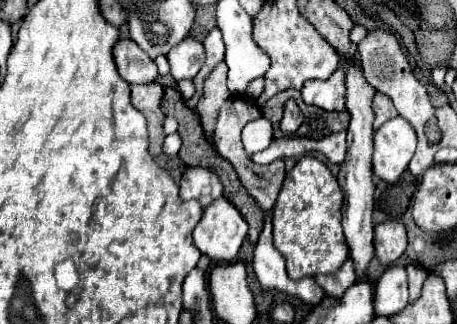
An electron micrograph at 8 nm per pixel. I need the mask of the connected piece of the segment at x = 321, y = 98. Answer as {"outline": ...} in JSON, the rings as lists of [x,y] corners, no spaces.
{"outline":[[[339,67],[327,81],[307,81],[301,89],[303,101],[325,111],[345,111],[345,77]]]}

